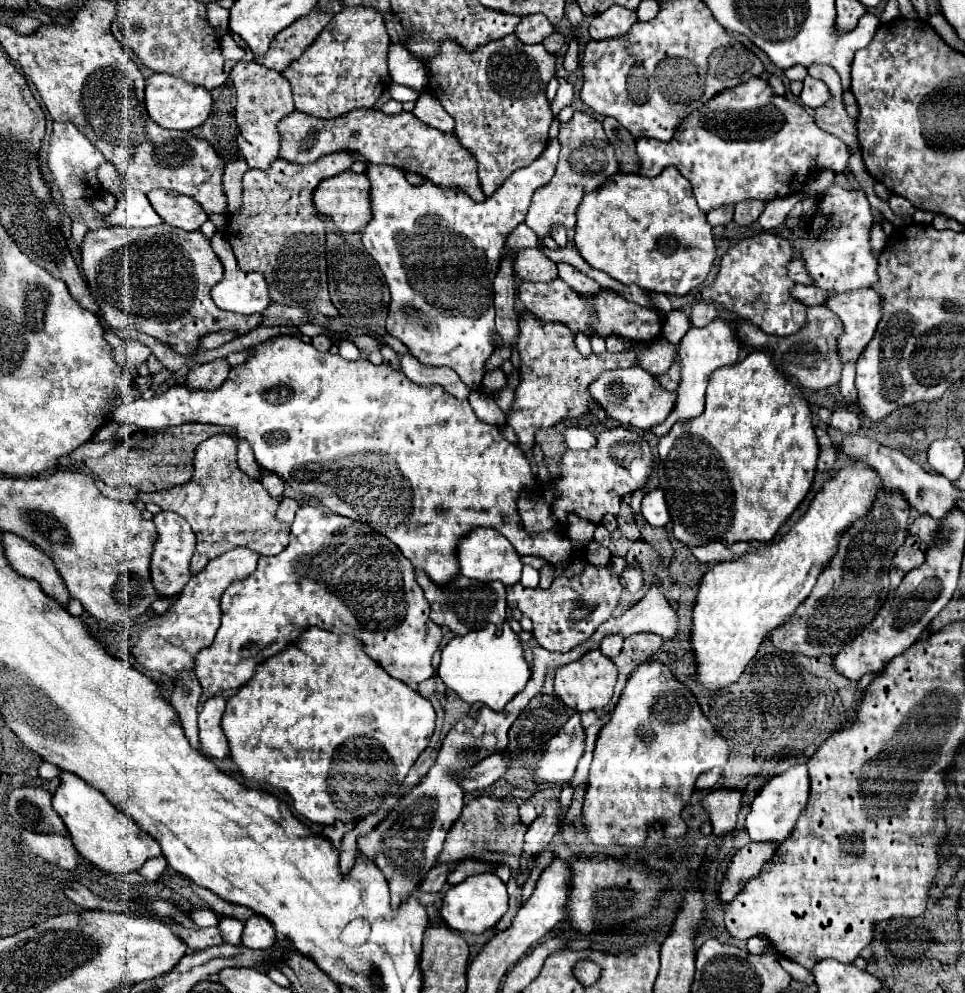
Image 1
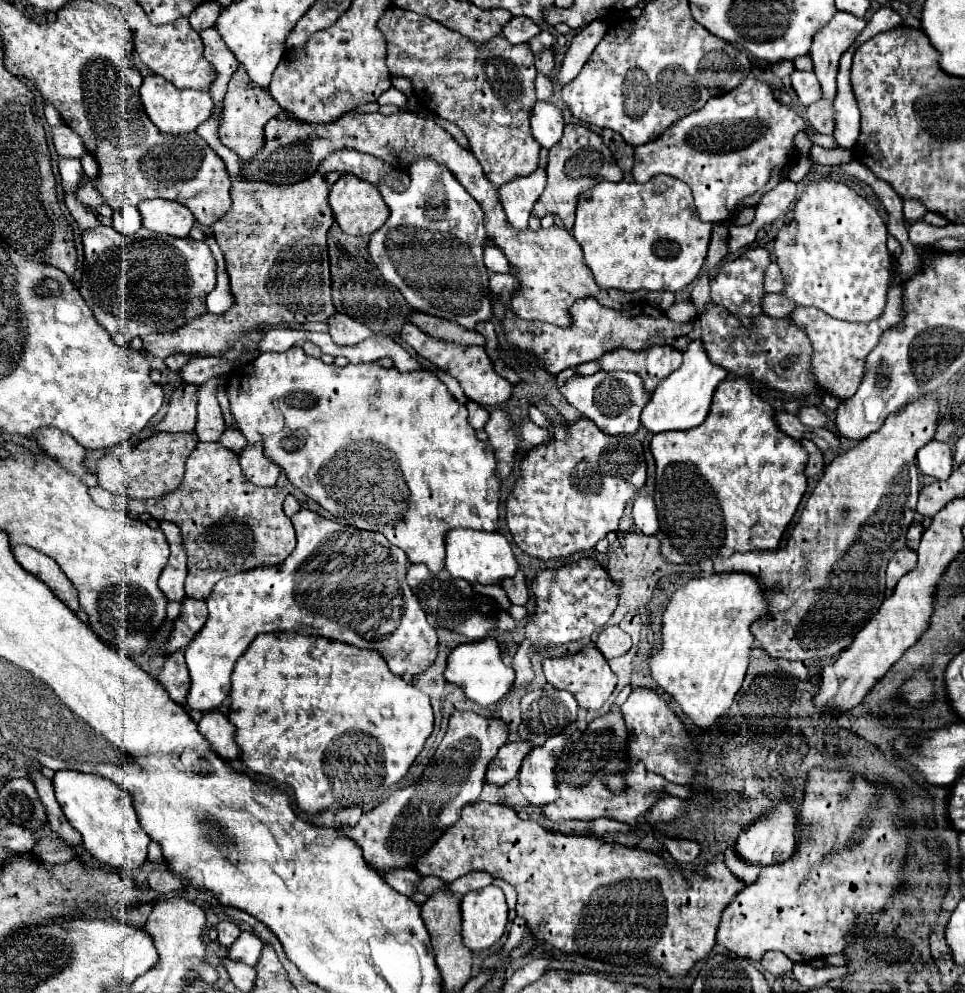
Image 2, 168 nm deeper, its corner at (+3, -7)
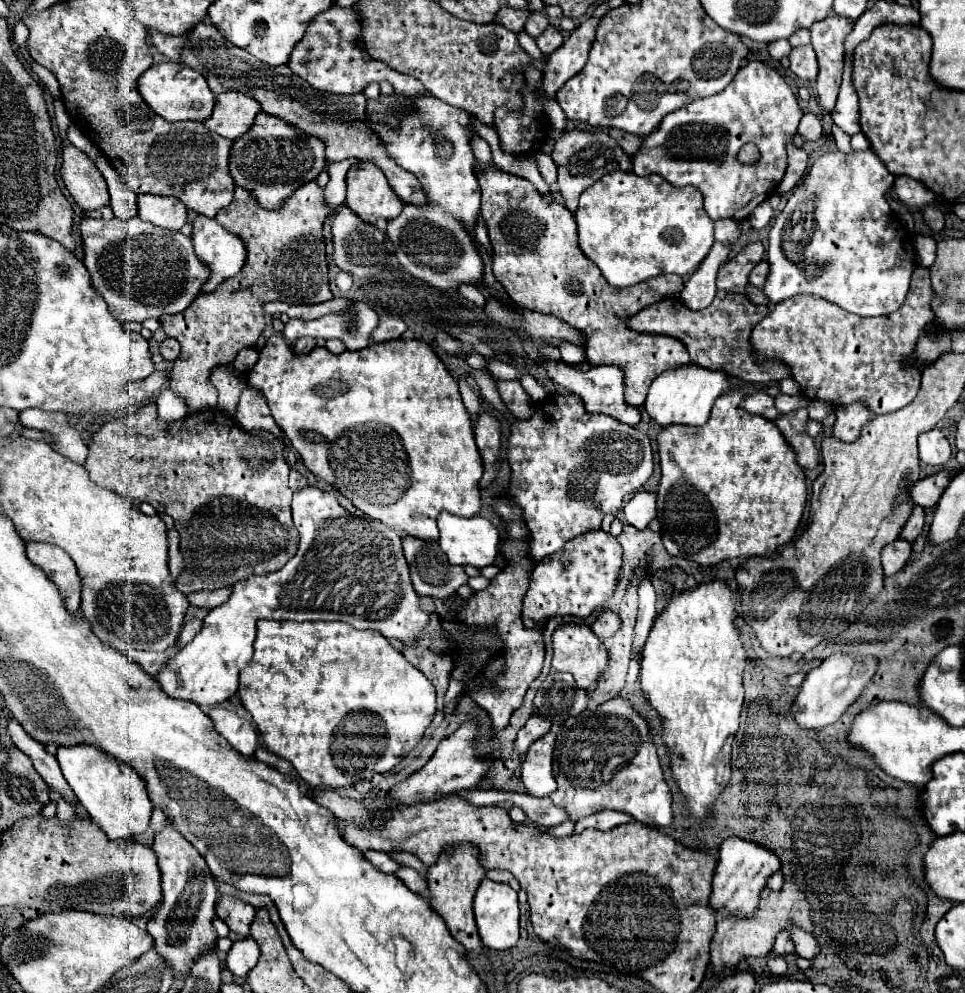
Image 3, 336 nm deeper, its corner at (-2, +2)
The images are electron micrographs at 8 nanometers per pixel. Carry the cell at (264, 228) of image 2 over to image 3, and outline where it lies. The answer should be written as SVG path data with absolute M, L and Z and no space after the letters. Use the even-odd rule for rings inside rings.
M308 181L276 211L264 209L248 189L238 185L234 201L216 215L216 221L224 229L244 241L248 257L242 271L226 279L214 293L202 293L186 311L166 315L160 321L166 337L174 337L182 345L169 384L170 389L186 401L188 413L216 409L218 391L208 383L210 373L222 363L232 363L238 351L256 343L256 335L264 331L266 303L286 301L290 305L314 305L334 299L328 287L326 241L322 233L324 221L332 211L322 187L316 181Z

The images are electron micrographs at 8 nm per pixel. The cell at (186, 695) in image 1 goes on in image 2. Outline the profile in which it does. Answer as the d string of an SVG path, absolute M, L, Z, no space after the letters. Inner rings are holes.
M177 650L173 654L169 654L165 658L165 666L157 678L165 690L169 692L169 696L183 704L183 698L185 698L185 692L189 690L189 672L187 672L187 666L185 666L185 658L183 658L183 650Z

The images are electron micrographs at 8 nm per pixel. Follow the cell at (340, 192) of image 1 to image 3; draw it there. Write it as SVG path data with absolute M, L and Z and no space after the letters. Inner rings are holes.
M374 163L354 165L346 175L346 205L366 223L394 219L404 203L388 185L384 173Z

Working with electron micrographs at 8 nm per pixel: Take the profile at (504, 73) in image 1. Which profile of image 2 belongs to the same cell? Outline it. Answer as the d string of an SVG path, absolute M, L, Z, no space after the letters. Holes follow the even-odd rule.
M393 4L383 12L377 28L385 36L391 76L409 78L415 96L429 112L457 124L465 132L469 150L495 186L537 170L541 146L529 130L529 118L537 102L537 72L527 44L509 44L503 36L483 44L471 42L429 16Z

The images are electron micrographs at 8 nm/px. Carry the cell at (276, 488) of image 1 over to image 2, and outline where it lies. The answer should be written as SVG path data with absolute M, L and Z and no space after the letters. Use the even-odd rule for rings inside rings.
M247 444L239 454L241 468L245 470L245 476L257 484L257 486L273 486L279 476L279 466L273 464L265 454L263 454L263 444Z

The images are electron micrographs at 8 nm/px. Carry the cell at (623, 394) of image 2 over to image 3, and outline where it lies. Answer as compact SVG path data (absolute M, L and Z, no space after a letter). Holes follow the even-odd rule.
M540 361L540 365L546 369L548 377L558 383L560 387L566 387L570 393L582 397L588 413L602 413L608 417L614 417L616 421L622 421L626 425L636 425L640 421L640 409L634 409L632 405L626 405L624 399L624 381L622 381L622 369L614 365L598 365L590 367L586 373L580 373L582 369L574 369L574 365L560 361Z

